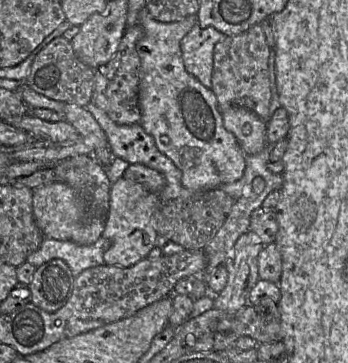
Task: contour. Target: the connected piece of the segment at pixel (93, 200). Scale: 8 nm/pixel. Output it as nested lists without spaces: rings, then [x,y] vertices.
[[[76,155],[58,161],[56,180],[73,188],[84,203],[84,224],[73,233],[71,241],[82,246],[95,243],[102,236],[109,212],[111,183],[107,178],[105,169],[91,155]]]

